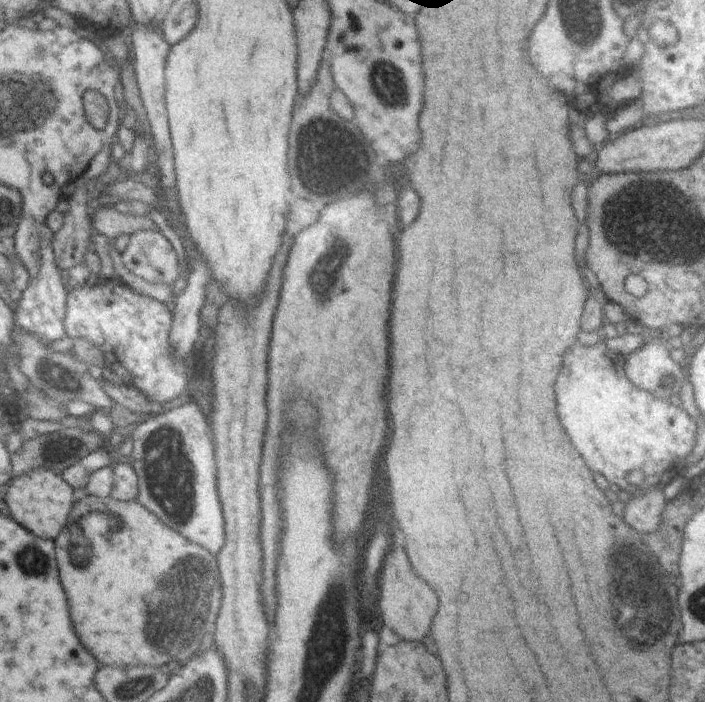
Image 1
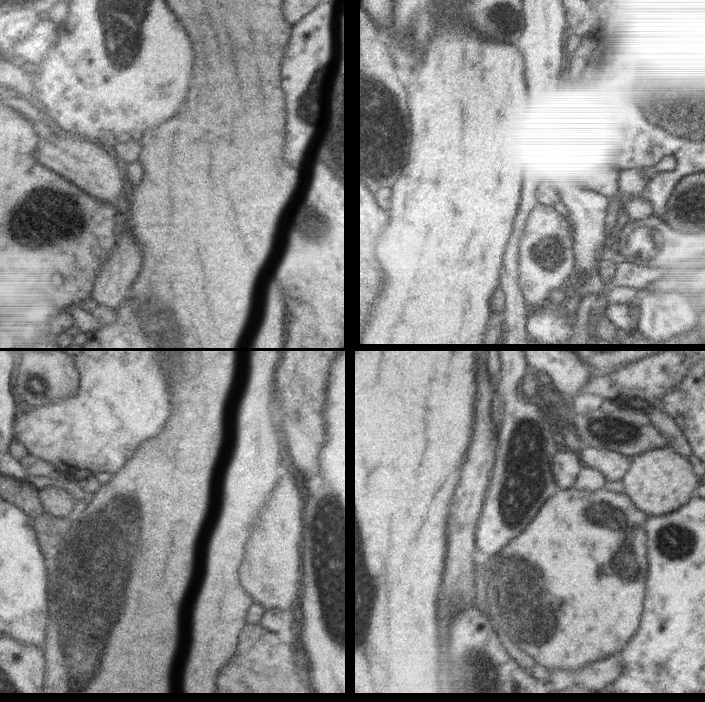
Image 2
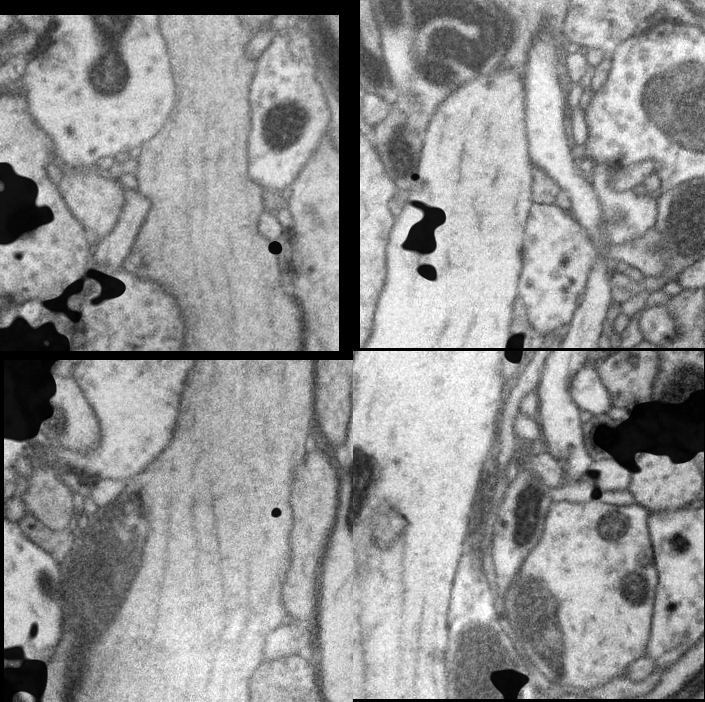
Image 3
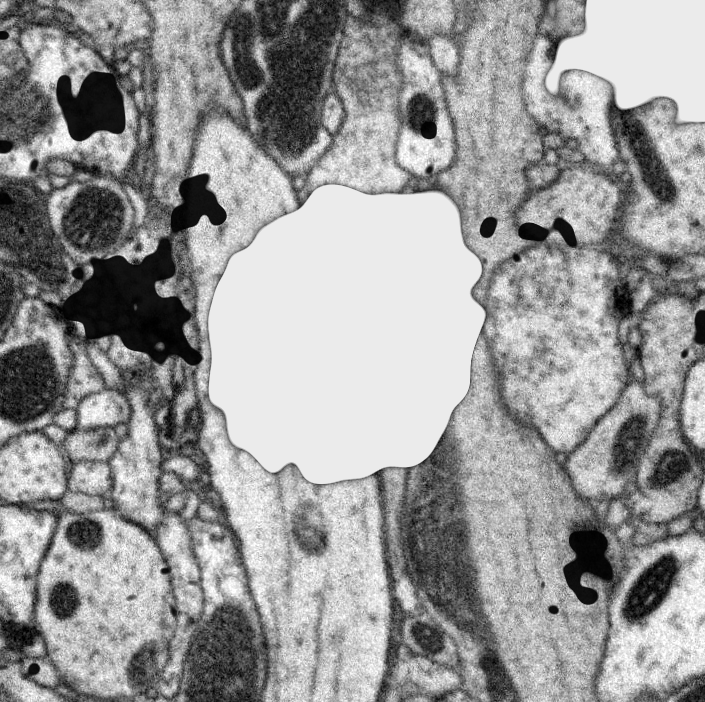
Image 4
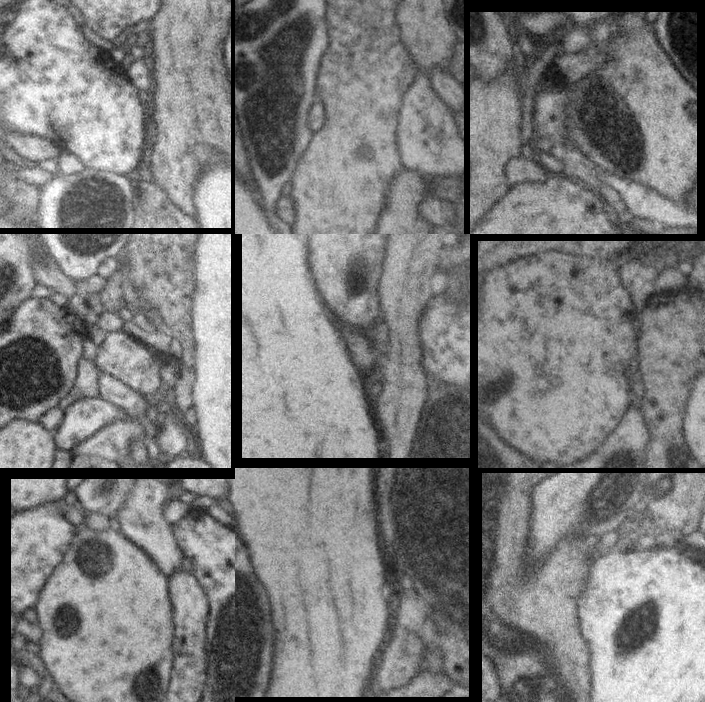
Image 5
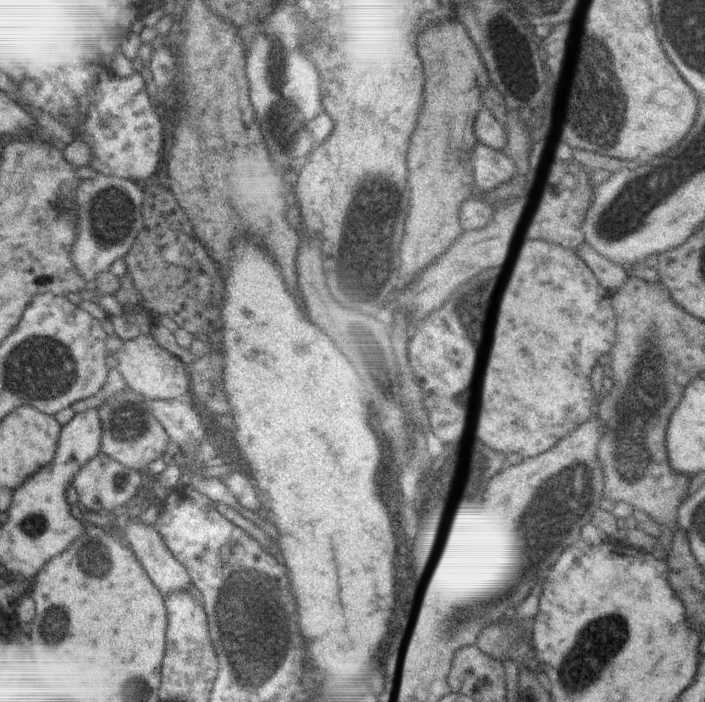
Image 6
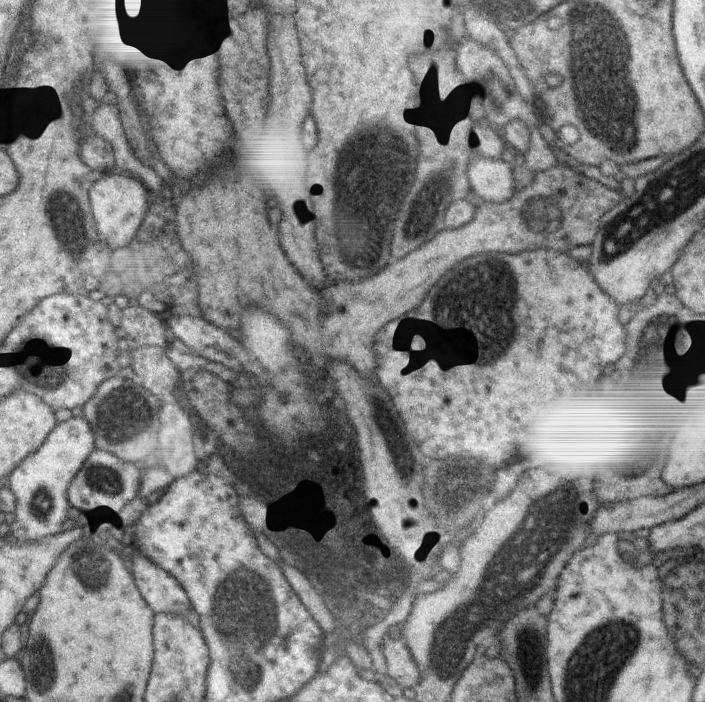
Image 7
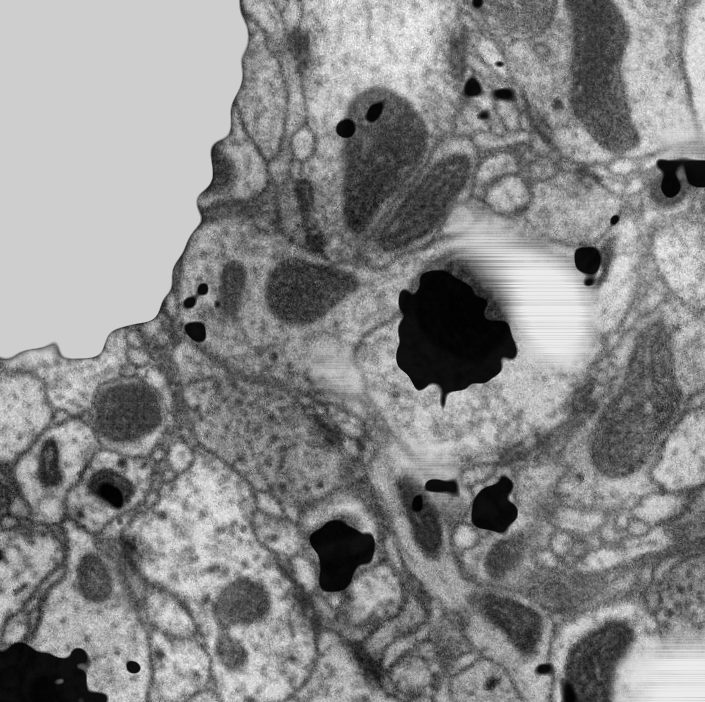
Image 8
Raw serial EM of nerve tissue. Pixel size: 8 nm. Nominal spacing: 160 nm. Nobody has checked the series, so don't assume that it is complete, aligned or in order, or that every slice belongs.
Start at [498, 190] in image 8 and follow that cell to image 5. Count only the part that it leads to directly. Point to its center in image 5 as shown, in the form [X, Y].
[429, 137]

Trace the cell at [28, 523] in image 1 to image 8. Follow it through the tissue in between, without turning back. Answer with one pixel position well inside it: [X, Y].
[19, 413]

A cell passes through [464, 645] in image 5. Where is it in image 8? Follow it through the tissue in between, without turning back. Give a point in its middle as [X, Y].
[484, 693]

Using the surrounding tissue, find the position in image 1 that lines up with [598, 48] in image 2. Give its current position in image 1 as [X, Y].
[104, 57]

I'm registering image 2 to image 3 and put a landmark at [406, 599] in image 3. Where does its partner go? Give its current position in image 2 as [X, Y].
[395, 590]

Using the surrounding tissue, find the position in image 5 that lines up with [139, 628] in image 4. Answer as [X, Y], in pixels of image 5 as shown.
[150, 639]

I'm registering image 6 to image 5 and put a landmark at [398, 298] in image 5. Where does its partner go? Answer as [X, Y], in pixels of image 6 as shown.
[405, 312]

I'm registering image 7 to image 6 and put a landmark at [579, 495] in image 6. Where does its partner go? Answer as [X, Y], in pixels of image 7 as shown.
[593, 499]

